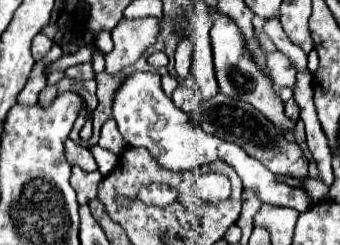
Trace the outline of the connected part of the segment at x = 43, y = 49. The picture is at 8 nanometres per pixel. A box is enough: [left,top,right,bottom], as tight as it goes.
[31,33,51,61]

